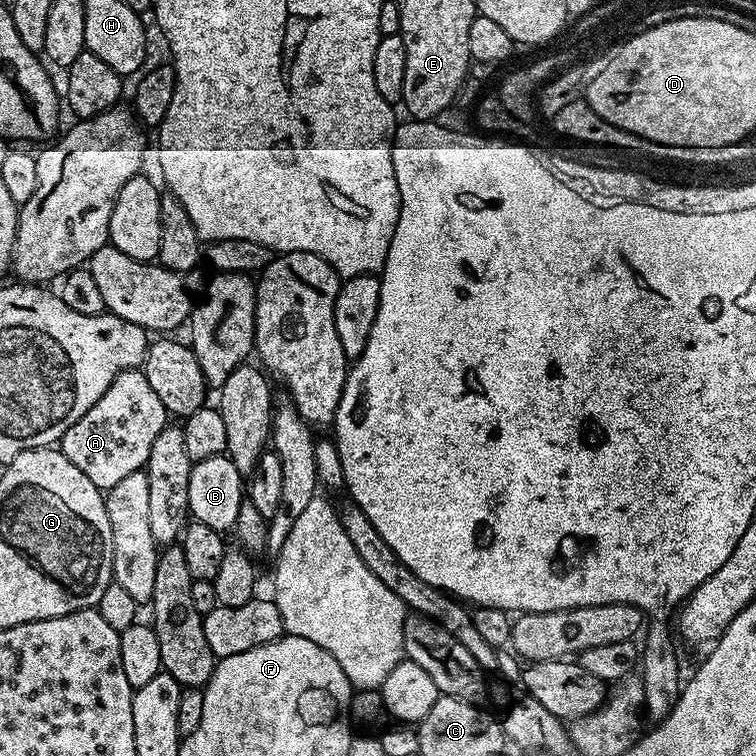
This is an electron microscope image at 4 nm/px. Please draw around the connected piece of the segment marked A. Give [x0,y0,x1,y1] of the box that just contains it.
[58,369,168,492]

